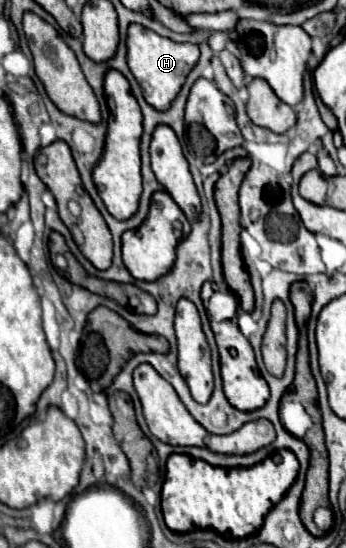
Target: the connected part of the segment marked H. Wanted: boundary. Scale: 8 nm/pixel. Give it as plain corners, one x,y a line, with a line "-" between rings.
139,24
129,26
127,62
129,62
129,68
135,76
135,80
139,82
139,86
145,94
145,100
155,110
169,110
169,106
181,92
181,86
183,86
187,74
195,68
195,64
199,60
199,54
195,50
197,50
197,46
193,46
193,44
177,44
169,38
155,34
153,30
145,30

